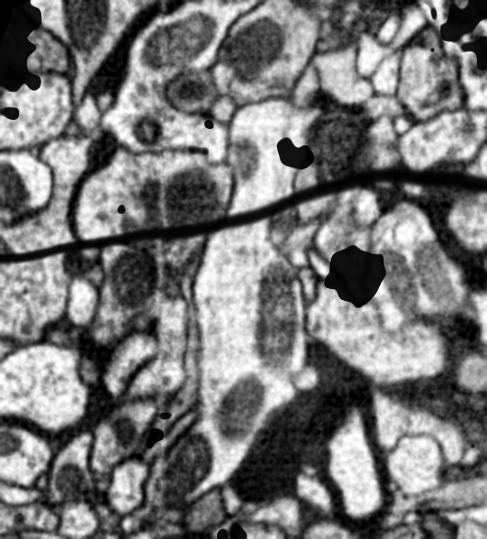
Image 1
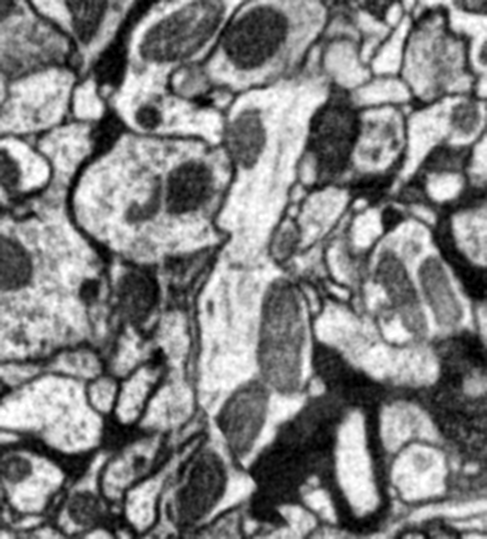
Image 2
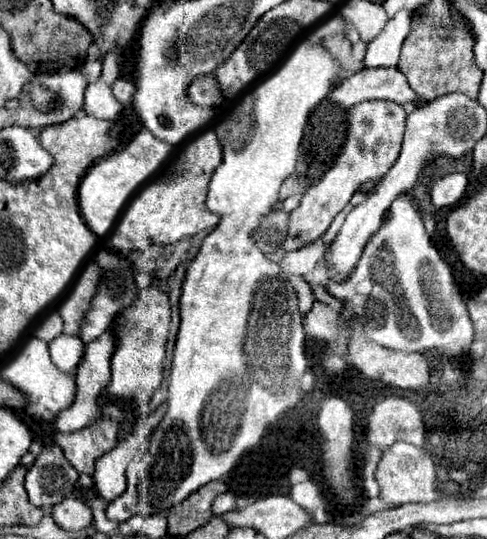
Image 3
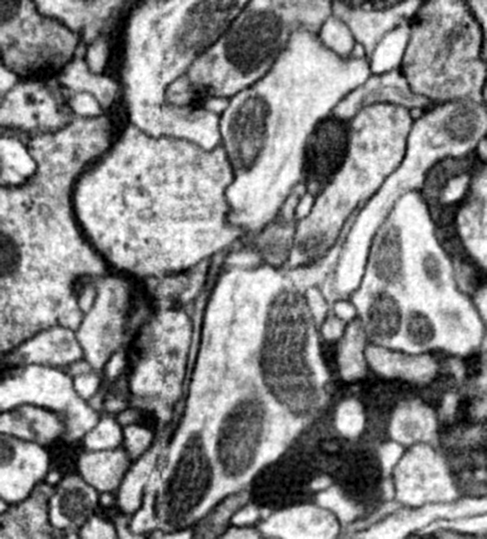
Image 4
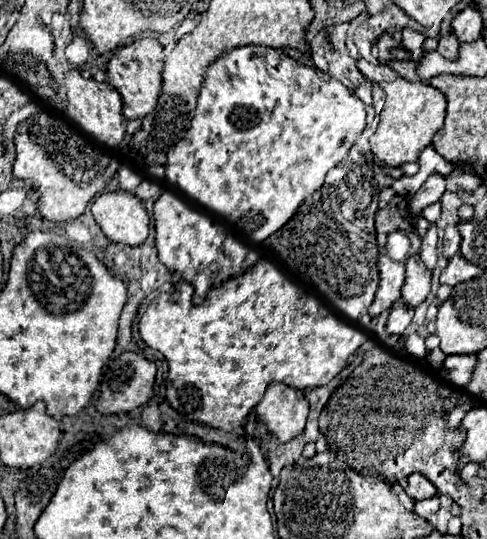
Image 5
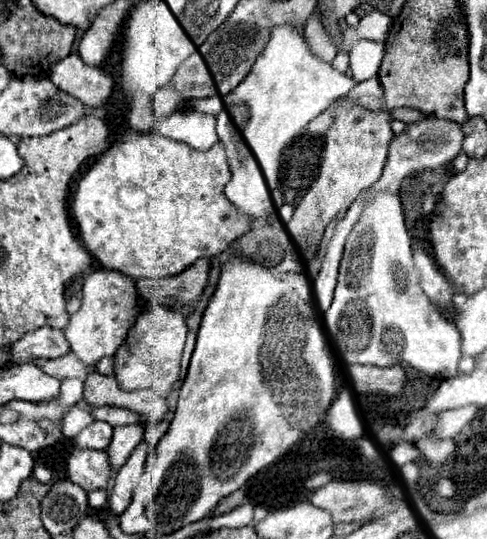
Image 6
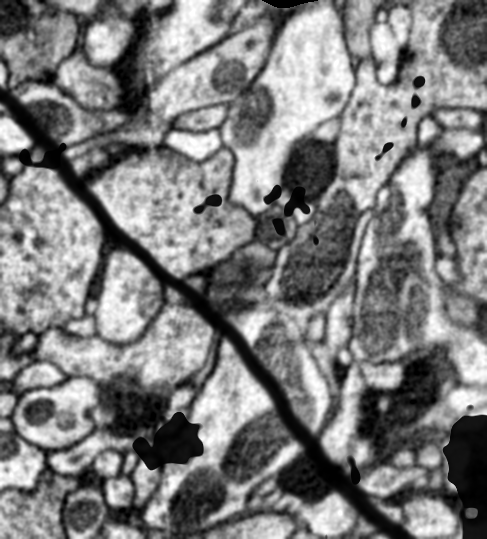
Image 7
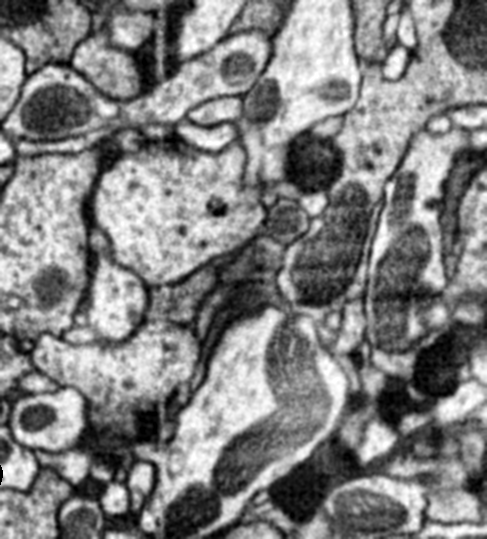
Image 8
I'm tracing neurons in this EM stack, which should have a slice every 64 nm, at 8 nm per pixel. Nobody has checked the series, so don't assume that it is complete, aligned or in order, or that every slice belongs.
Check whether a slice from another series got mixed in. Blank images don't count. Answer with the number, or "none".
5

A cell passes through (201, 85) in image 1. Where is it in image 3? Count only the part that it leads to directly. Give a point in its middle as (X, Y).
(205, 92)

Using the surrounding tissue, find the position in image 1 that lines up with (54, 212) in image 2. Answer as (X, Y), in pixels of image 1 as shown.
(54, 224)

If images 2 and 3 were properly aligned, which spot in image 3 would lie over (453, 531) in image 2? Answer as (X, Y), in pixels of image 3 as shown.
(435, 533)

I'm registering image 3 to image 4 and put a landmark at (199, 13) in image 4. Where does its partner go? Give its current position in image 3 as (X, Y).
(221, 17)

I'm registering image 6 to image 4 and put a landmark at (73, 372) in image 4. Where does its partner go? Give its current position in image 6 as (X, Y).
(62, 372)

